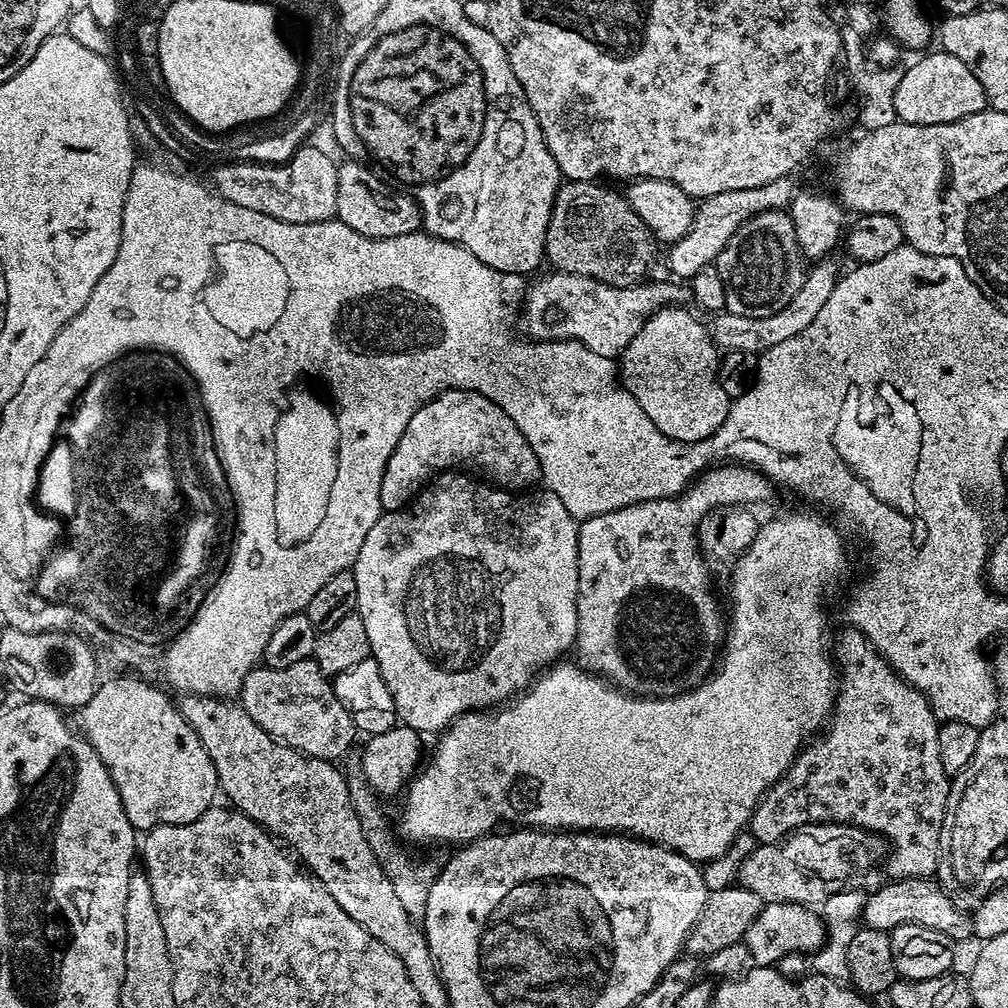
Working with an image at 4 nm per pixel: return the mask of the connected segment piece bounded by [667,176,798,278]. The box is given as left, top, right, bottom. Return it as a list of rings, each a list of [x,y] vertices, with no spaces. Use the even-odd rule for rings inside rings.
[[[783,176],[782,178],[774,178],[774,182],[766,182],[766,186],[750,186],[750,190],[726,190],[723,194],[714,194],[713,196],[706,196],[703,197],[699,201],[699,203],[696,204],[696,213],[694,214],[694,222],[690,226],[690,230],[685,234],[685,236],[682,237],[678,241],[678,243],[671,245],[667,249],[668,252],[668,268],[670,271],[673,272],[671,275],[676,278],[684,278],[680,276],[685,276],[685,278],[691,278],[692,276],[698,274],[700,270],[702,270],[703,267],[706,267],[708,265],[715,265],[716,259],[718,258],[718,254],[722,254],[722,250],[724,247],[727,246],[727,244],[732,243],[733,240],[736,238],[736,232],[743,226],[744,223],[746,223],[750,218],[754,218],[758,214],[762,214],[763,212],[779,212],[781,210],[787,209],[789,205],[791,205],[793,196],[796,195],[798,188],[797,185],[792,185],[792,182],[794,182],[792,176]]]

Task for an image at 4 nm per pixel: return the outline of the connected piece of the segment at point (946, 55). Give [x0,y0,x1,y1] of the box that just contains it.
[894,50,989,124]

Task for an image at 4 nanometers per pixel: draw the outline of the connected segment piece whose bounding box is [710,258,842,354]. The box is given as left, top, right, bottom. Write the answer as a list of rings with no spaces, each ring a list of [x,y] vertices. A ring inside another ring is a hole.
[[[825,258],[813,263],[807,269],[804,285],[794,298],[778,314],[770,314],[766,318],[746,318],[742,314],[730,314],[726,310],[717,311],[710,320],[710,331],[712,341],[717,349],[724,352],[750,352],[759,354],[770,350],[770,346],[778,346],[778,342],[786,342],[786,338],[794,338],[794,334],[802,334],[810,322],[822,311],[822,306],[826,306],[830,294],[834,294],[836,281],[842,275],[842,268],[835,264],[835,259]]]

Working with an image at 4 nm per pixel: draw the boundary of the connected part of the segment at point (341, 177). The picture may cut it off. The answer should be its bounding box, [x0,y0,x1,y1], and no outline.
[335,159,421,238]

